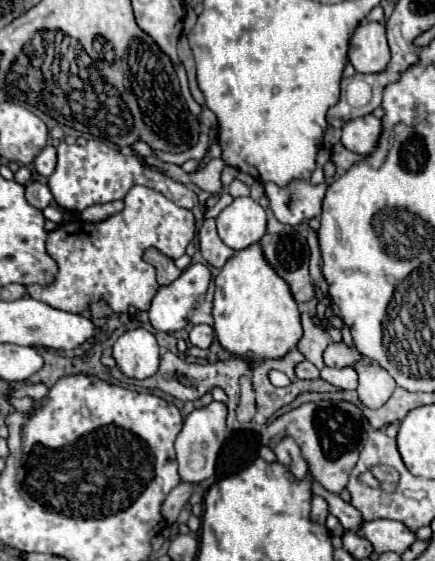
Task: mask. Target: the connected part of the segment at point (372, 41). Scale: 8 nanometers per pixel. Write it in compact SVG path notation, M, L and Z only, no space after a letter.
M361 21L349 41L349 63L357 73L377 73L389 63L389 45L385 27L375 21Z

